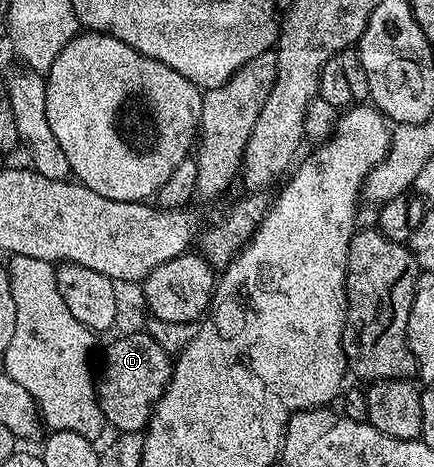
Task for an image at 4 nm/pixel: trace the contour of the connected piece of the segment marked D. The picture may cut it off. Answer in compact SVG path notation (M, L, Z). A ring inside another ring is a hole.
M146 330L117 337L108 346L107 353L103 356L103 369L98 369L97 372L97 391L104 421L110 427L112 424L116 433L143 432L151 421L151 411L155 409L155 403L158 402L167 389L172 367L172 357L154 341Z

